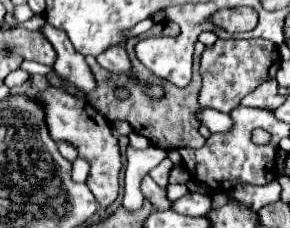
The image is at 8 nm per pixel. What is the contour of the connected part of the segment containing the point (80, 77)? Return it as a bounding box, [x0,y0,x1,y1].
[42,26,96,92]

